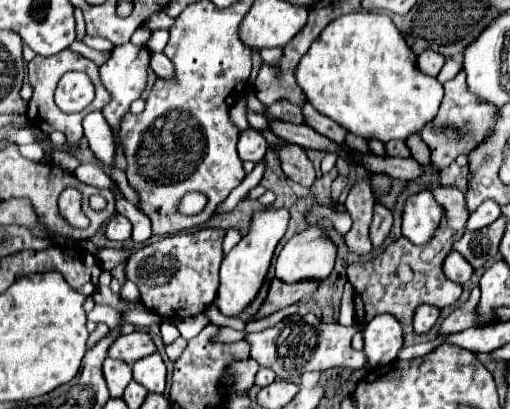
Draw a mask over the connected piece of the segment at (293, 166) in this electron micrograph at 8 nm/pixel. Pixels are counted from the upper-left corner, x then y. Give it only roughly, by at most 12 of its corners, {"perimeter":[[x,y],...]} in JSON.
{"perimeter":[[284,142],[270,148],[294,182],[314,184],[314,166],[302,146]]}

